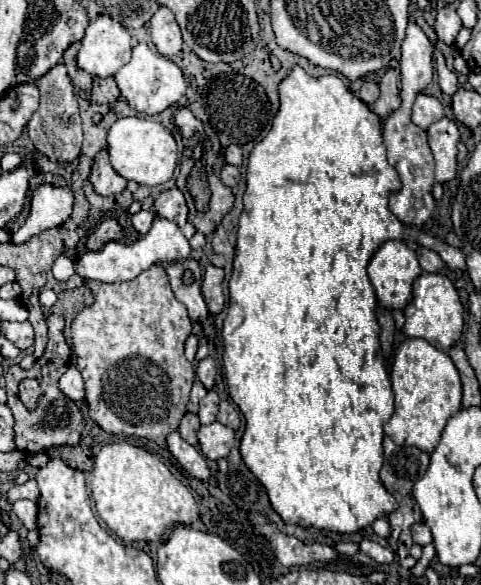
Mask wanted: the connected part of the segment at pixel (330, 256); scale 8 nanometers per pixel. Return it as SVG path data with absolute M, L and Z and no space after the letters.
M299 66L291 70L291 74L279 84L281 106L277 116L273 118L273 128L269 134L253 148L249 156L247 168L247 190L243 196L245 210L239 218L237 232L237 256L233 262L233 276L229 280L229 312L223 324L223 366L225 378L229 386L231 400L239 406L245 416L245 432L241 438L241 458L245 466L253 472L253 476L265 486L269 502L273 510L283 518L285 524L297 524L303 528L331 530L339 534L355 534L367 526L371 526L377 518L387 518L391 512L399 508L397 500L383 488L379 480L379 470L383 466L383 426L385 420L393 414L393 392L389 374L385 370L383 352L379 346L379 324L375 318L377 296L367 276L367 264L373 252L387 240L415 240L421 246L433 248L441 258L451 266L465 270L465 254L459 248L453 248L441 240L435 240L421 232L419 228L403 226L387 208L389 194L401 188L399 174L393 166L389 166L385 158L385 146L381 140L379 118L371 112L367 104L363 104L353 92L345 88L339 76L327 74L321 78L311 78Z

